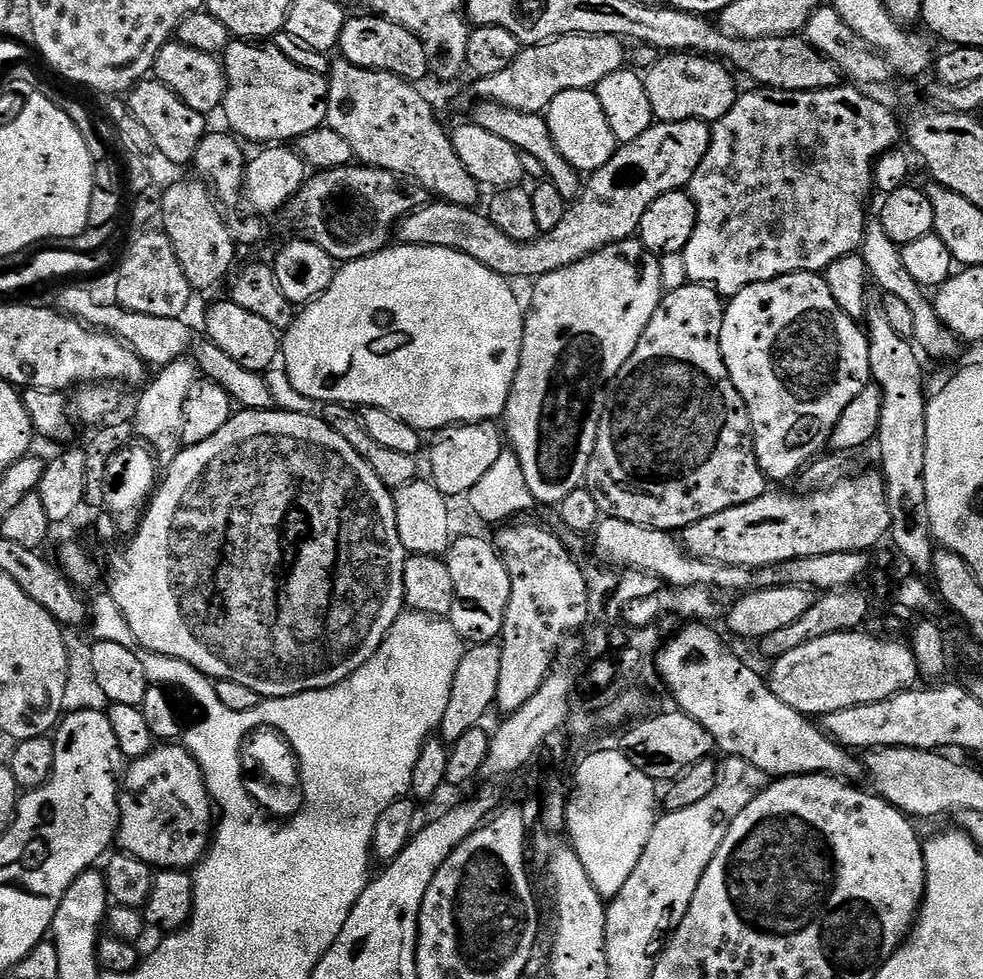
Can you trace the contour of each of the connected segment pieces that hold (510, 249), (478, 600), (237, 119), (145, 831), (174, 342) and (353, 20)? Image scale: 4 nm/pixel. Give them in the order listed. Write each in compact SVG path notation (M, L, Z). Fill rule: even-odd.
M703 120L653 123L652 127L646 130L646 134L634 138L634 142L620 144L610 162L606 162L606 166L602 166L587 177L579 197L569 203L568 213L566 218L562 218L561 224L534 240L506 238L506 234L502 234L502 230L498 230L498 226L494 226L494 222L490 222L490 218L483 211L447 202L429 202L415 208L396 225L394 236L400 244L458 250L474 258L474 262L482 262L482 266L505 278L513 278L512 276L539 278L546 274L554 274L554 270L562 270L578 262L583 256L591 256L598 248L605 248L608 244L616 244L620 240L633 239L640 231L640 219L642 214L646 214L650 202L654 202L662 194L687 189L690 178L694 178L694 170L698 170L702 158L706 158L706 150L711 141L712 129Z
M455 537L446 553L450 578L454 578L454 606L451 622L460 639L469 645L491 644L501 639L510 602L510 574L495 543L478 537Z
M236 38L229 43L228 47L222 53L222 63L224 66L224 73L226 74L226 82L228 89L224 95L224 103L222 105L222 113L228 119L227 127L241 141L257 140L260 146L276 146L281 142L296 142L301 136L310 134L310 130L321 127L328 119L328 81L325 77L314 74L310 70L302 70L302 66L294 66L294 62L290 62L290 58L286 58L286 54L282 54L282 50L278 50L275 43L272 42L249 42L243 38Z
M164 742L153 747L142 758L131 761L122 777L120 793L120 826L118 844L131 856L142 858L153 869L179 868L195 869L204 859L204 853L214 831L214 805L208 788L204 785L204 775L198 762L188 753L188 749L176 742Z
M64 288L60 292L59 311L83 322L87 327L102 332L111 332L119 336L125 344L131 346L144 361L145 365L157 364L157 369L164 369L175 360L185 359L192 348L192 328L184 318L154 318L154 314L138 314L121 308L115 302L103 304L95 300L84 288Z
M349 15L345 19L338 45L339 55L354 66L362 66L366 70L382 70L404 80L420 82L423 76L427 77L428 59L420 37L406 30L406 26L398 26L398 22L384 16L367 15Z

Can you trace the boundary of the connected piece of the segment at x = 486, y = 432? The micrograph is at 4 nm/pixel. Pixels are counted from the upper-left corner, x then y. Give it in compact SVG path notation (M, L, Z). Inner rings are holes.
M480 420L476 424L451 424L448 428L441 428L431 437L432 449L428 452L428 464L432 467L431 483L443 496L449 498L464 498L472 486L477 485L490 466L498 461L498 456L506 449L506 436L499 423L490 420Z

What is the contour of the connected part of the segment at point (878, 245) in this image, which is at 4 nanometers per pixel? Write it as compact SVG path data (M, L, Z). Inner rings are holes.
M879 218L867 221L862 255L871 283L885 296L897 296L902 298L902 302L906 302L910 314L914 317L914 334L911 339L925 357L928 355L933 356L936 360L952 360L960 352L961 337L957 336L942 319L941 313L937 312L936 305L930 299L929 293L921 288L918 282L914 282L914 277L910 275L906 270L905 263L902 262L900 250L901 245L894 243L890 234L886 234L886 230L882 230L882 222Z

